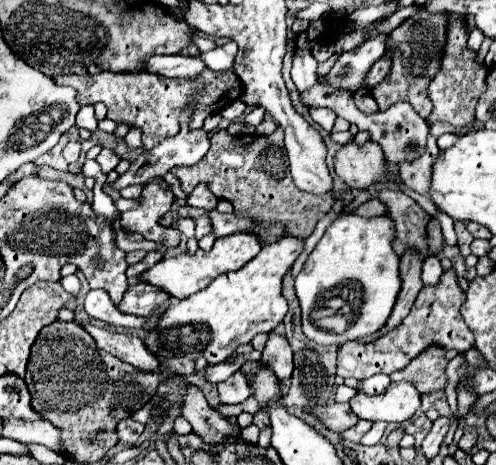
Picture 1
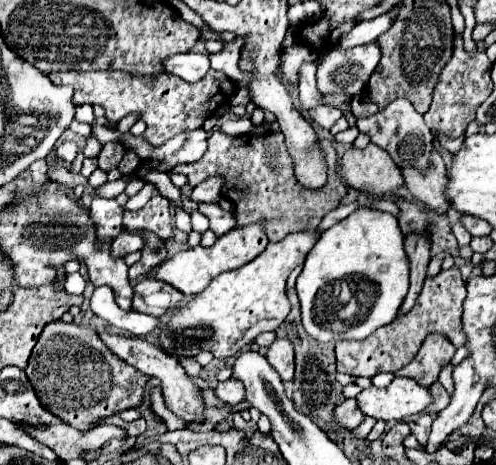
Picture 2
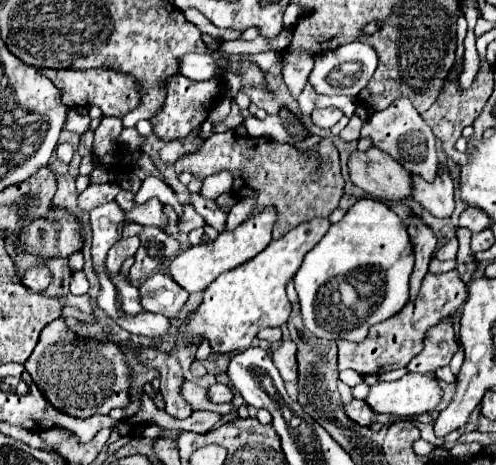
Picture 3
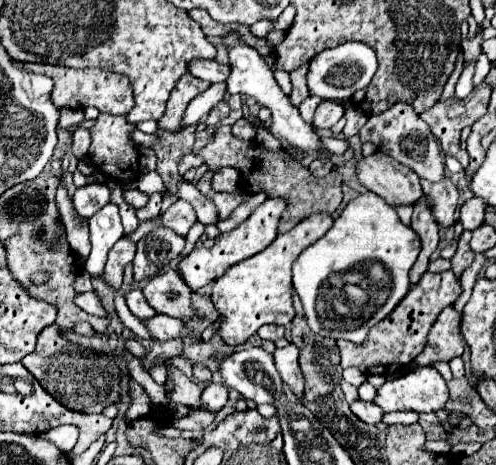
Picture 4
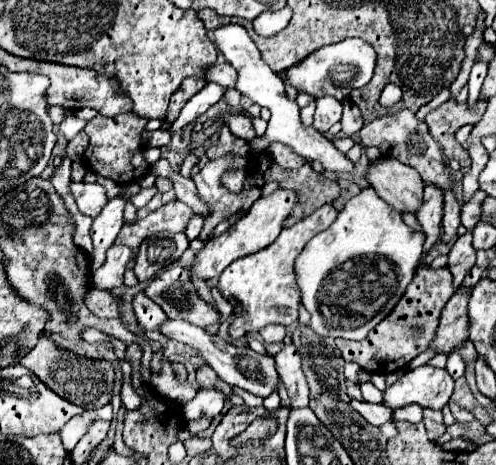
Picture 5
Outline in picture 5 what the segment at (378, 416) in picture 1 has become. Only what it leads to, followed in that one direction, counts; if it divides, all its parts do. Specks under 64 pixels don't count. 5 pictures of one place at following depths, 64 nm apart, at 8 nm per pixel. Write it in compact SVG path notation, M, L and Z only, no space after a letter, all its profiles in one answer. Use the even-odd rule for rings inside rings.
M426 364L416 370L408 370L392 386L386 386L382 392L382 404L392 410L408 404L442 410L452 396L452 388L454 378L446 370Z

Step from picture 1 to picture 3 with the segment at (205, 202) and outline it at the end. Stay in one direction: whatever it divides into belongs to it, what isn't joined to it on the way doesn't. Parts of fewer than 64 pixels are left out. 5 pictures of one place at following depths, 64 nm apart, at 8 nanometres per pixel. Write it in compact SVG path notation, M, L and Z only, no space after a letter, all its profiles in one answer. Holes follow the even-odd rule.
M226 170L212 174L202 182L202 188L198 190L198 194L208 200L216 200L216 196L232 191L233 181L232 174Z

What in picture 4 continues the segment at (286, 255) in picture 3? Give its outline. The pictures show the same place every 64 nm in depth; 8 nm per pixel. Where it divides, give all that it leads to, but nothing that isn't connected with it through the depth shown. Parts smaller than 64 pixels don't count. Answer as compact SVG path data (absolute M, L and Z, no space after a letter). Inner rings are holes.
M316 214L308 220L302 220L296 228L276 236L276 240L256 256L242 260L240 264L234 264L226 270L224 276L220 276L214 282L210 300L218 312L220 326L218 334L224 344L228 346L240 346L250 340L252 334L258 332L264 324L288 324L292 322L292 316L296 316L292 306L292 264L302 254L304 248L312 246L316 240L320 240L330 228L332 228L332 216Z

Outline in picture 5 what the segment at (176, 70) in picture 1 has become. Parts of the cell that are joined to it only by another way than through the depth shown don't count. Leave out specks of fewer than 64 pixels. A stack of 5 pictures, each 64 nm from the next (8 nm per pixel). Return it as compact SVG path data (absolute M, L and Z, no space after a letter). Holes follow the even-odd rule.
M216 62L216 64L210 64L206 68L204 78L208 82L216 82L216 84L220 84L224 88L232 88L232 84L236 84L236 70L228 62L222 62L222 64Z

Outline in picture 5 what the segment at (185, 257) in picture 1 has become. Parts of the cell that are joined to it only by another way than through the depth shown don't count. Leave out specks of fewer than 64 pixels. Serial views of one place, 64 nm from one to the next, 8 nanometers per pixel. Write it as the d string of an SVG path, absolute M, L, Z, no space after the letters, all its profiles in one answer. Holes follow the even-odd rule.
M276 190L266 198L258 198L252 208L248 210L248 214L244 218L240 218L240 222L236 222L234 226L230 226L224 234L212 238L206 242L206 246L194 256L192 268L190 268L190 276L192 278L200 278L200 280L212 280L218 278L224 268L248 254L254 254L262 248L266 248L268 244L272 244L276 240L276 236L282 230L282 222L288 216L288 212L292 212L290 208L294 208L296 204L296 194L288 192L288 190Z

